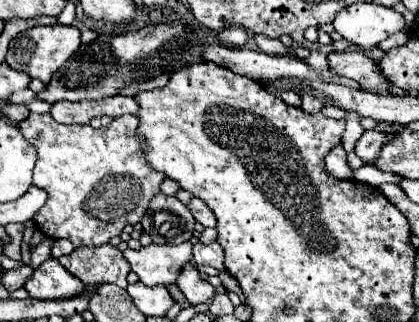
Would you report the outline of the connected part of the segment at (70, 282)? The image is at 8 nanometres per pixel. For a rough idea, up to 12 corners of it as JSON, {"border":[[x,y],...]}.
{"border":[[56,258],[34,270],[24,288],[38,300],[62,300],[86,286]]}

